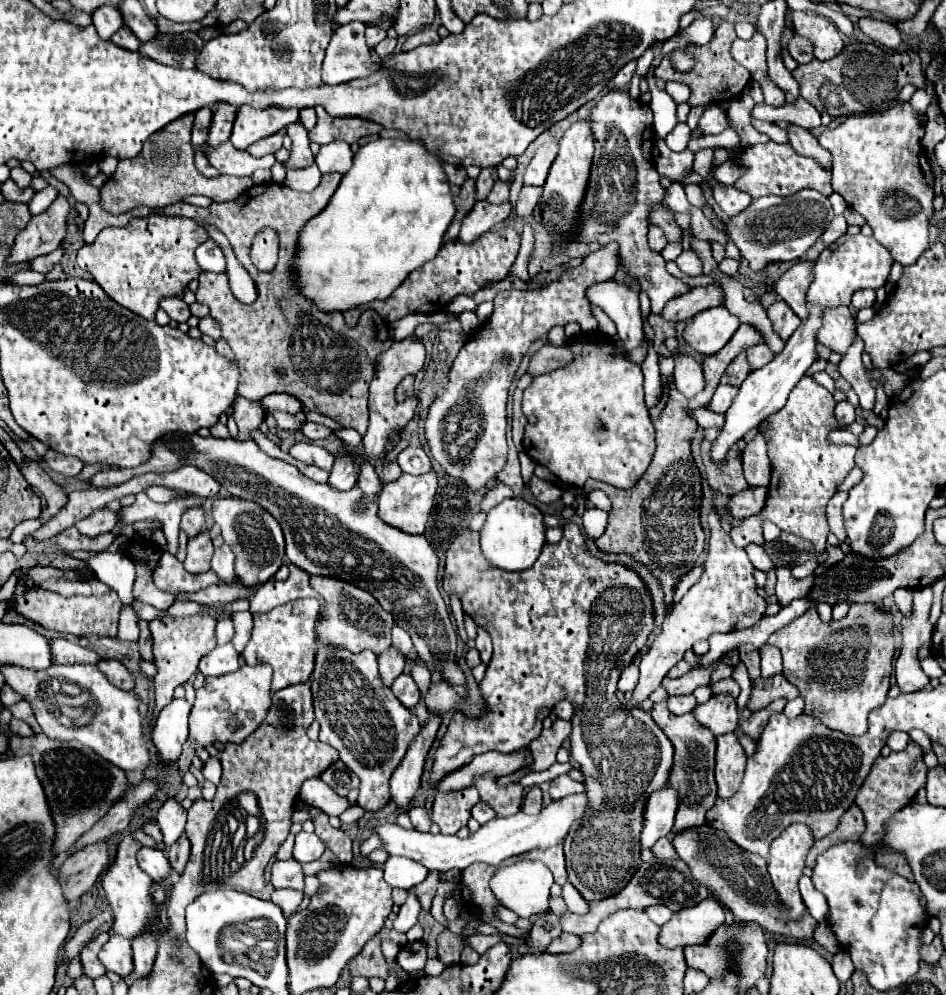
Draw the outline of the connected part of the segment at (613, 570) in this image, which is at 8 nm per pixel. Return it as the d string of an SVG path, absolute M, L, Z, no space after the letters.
M569 521L563 525L563 537L559 543L551 545L551 543L545 543L543 545L543 551L539 555L539 559L535 561L533 567L525 569L525 571L503 571L503 569L497 569L495 565L491 565L483 553L481 553L481 545L479 545L479 533L477 531L471 531L471 529L465 529L459 537L455 537L455 541L449 545L447 549L447 557L445 557L445 573L443 573L443 589L445 593L449 595L457 595L461 599L461 605L463 605L463 613L469 615L483 631L487 631L493 639L493 657L491 657L491 663L487 665L487 671L485 671L485 677L483 681L479 683L479 691L481 691L481 697L485 701L485 707L487 711L479 717L465 717L461 711L455 711L453 713L453 719L447 727L447 733L445 737L439 741L439 747L433 755L433 767L429 771L429 781L431 781L431 787L435 787L443 777L447 777L449 773L457 771L459 767L467 765L469 761L473 761L475 755L481 755L481 753L487 753L487 751L499 751L499 753L513 753L513 751L519 751L523 747L527 747L533 739L537 739L541 735L543 725L543 717L549 715L551 707L557 705L561 699L569 699L573 703L573 717L571 717L571 723L573 723L573 731L571 731L571 753L573 753L573 759L581 765L581 773L585 777L585 787L587 787L587 809L585 809L585 815L575 821L565 837L565 859L567 859L567 875L569 875L569 883L581 893L581 897L585 897L585 901L601 901L601 899L607 899L607 897L613 897L615 893L619 893L629 881L631 877L635 875L635 871L639 869L641 865L641 829L643 829L643 813L645 813L645 805L647 805L647 799L651 793L663 789L667 785L667 777L669 777L669 771L671 771L671 765L673 765L673 745L671 741L667 739L667 735L657 727L657 723L651 719L649 713L641 711L641 709L635 709L635 711L629 711L629 709L623 709L619 699L615 697L615 691L617 691L617 681L619 681L619 675L621 671L633 663L633 657L641 653L645 641L647 641L647 635L653 631L653 613L651 613L651 597L649 597L649 591L645 587L645 583L639 579L639 575L623 565L605 565L603 561L599 561L597 557L593 557L583 541L583 533L579 529L577 523Z

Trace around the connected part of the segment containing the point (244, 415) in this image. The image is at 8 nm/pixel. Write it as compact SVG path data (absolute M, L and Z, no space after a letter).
M243 397L235 399L235 423L239 425L239 437L237 439L249 439L251 431L257 429L263 419L265 419L265 411L261 407L261 403L255 401L247 401Z

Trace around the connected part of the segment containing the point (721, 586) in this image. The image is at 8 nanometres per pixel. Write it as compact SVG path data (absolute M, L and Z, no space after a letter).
M711 511L709 515L709 525L711 525L711 537L709 537L709 553L705 559L705 571L701 579L683 595L683 599L665 613L665 621L661 625L659 635L655 635L649 649L641 653L641 663L639 663L641 679L631 697L633 707L645 701L649 693L661 685L669 669L685 657L685 653L693 647L695 641L709 639L711 633L729 633L735 629L737 631L747 629L753 623L757 623L765 613L765 599L759 597L755 591L757 587L753 579L755 567L751 565L747 553L743 549L735 549L729 533L721 529L721 519L715 511Z

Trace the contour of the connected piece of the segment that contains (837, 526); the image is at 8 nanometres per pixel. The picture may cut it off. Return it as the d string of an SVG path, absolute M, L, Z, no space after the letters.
M839 491L827 505L827 519L829 519L829 527L831 527L831 533L837 535L839 539L839 547L847 554L850 551L850 547L845 543L847 539L847 533L845 533L845 525L843 525L843 515L841 515L841 507L847 499L847 493L845 491Z

